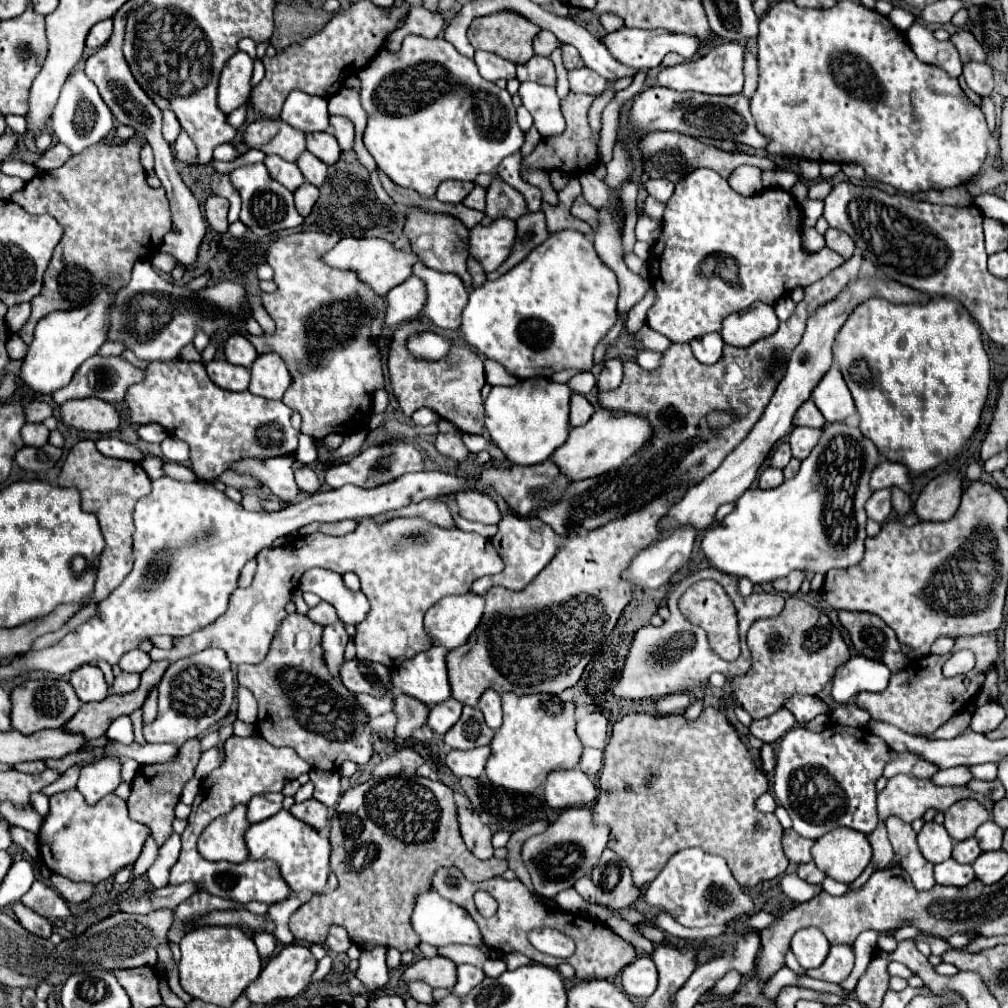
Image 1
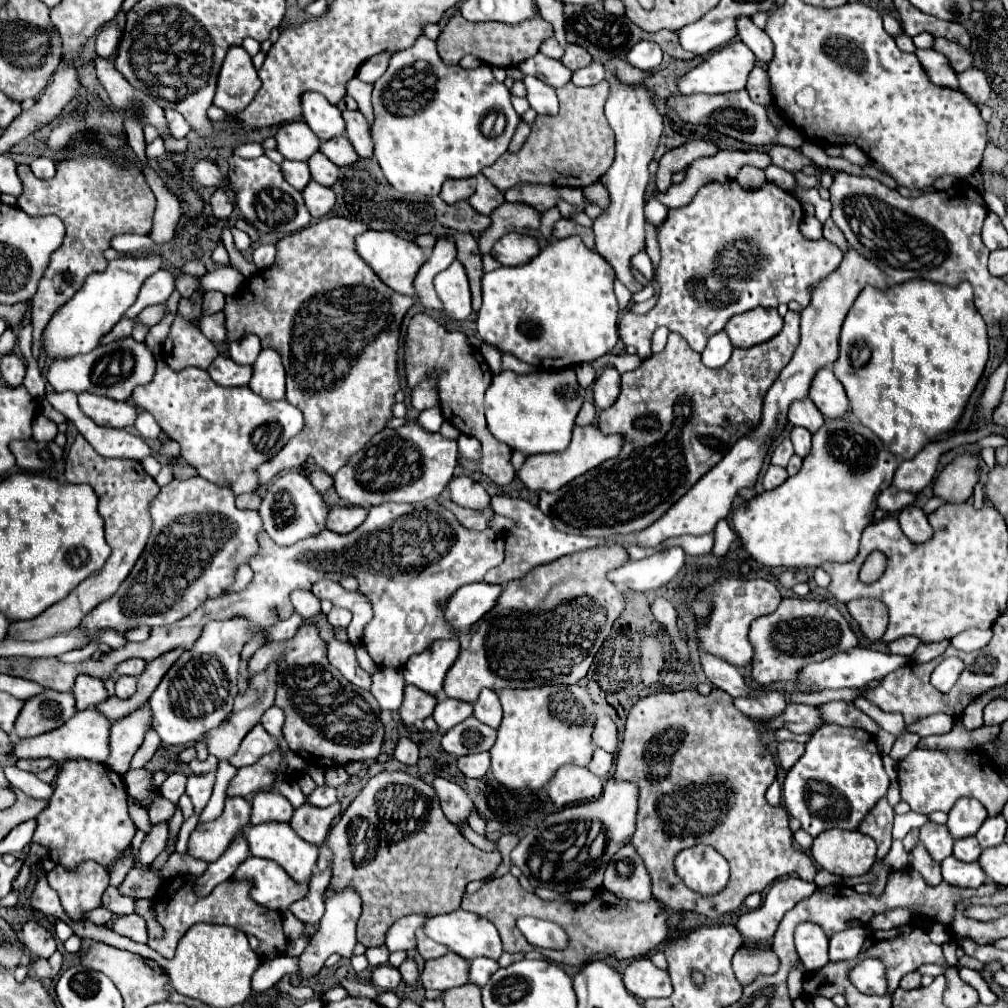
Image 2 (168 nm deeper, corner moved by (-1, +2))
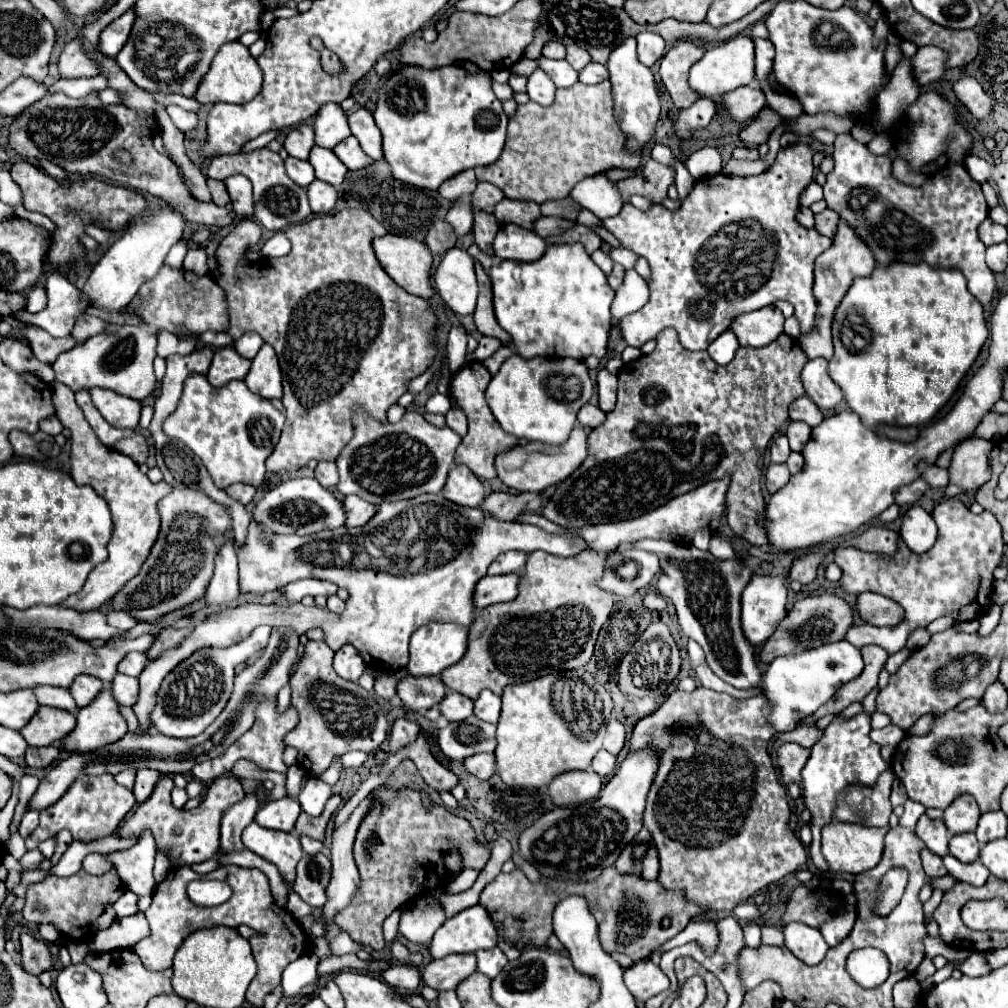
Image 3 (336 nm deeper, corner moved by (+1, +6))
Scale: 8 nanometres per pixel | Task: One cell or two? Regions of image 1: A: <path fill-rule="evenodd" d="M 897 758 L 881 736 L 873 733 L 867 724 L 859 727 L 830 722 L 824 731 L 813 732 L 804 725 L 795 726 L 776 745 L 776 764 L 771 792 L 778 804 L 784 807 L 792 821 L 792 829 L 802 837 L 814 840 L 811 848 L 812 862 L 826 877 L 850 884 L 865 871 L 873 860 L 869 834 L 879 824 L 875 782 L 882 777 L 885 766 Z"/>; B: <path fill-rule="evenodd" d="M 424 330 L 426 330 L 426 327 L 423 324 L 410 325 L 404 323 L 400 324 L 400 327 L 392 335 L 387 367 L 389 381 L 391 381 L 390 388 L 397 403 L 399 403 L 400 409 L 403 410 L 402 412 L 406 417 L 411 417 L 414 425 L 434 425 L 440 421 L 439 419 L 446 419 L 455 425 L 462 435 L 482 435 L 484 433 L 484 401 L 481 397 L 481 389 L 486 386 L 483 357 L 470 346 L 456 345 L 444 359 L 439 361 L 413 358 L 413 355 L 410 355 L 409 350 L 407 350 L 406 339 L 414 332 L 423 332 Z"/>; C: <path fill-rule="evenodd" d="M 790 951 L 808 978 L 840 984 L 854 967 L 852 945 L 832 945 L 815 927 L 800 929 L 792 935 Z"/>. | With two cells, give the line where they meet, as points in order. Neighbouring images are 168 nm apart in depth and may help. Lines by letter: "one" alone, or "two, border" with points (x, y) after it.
A: two, border (867, 836), (858, 830), (841, 826), (822, 834), (814, 840)
B: two, border (411, 417), (418, 408), (428, 407), (440, 418)
C: two, border (830, 946), (822, 963), (817, 967), (806, 970)

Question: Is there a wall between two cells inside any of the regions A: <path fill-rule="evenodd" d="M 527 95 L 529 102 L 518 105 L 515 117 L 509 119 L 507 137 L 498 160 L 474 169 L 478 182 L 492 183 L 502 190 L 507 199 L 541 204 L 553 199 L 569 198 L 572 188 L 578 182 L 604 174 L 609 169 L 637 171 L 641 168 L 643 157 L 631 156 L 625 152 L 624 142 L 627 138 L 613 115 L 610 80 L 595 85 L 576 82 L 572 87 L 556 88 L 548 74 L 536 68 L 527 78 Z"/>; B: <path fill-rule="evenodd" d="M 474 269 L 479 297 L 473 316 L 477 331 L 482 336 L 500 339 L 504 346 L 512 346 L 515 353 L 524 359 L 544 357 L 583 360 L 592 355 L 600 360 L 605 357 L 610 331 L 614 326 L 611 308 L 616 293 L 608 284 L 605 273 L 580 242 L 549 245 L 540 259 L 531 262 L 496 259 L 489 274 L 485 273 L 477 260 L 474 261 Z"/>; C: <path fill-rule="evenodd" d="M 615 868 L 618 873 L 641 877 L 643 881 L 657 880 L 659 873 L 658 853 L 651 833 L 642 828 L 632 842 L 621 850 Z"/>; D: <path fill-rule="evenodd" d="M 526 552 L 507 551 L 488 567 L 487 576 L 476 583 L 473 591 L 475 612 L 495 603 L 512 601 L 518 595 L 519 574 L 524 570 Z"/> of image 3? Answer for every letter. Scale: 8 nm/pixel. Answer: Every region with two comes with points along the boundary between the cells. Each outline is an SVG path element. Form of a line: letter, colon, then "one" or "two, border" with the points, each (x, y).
A: two, border (557, 88), (551, 105), (541, 106), (537, 102), (529, 101)
B: two, border (489, 274), (495, 320), (507, 334), (512, 345)
C: one
D: two, border (518, 574), (516, 572), (509, 572), (487, 576)

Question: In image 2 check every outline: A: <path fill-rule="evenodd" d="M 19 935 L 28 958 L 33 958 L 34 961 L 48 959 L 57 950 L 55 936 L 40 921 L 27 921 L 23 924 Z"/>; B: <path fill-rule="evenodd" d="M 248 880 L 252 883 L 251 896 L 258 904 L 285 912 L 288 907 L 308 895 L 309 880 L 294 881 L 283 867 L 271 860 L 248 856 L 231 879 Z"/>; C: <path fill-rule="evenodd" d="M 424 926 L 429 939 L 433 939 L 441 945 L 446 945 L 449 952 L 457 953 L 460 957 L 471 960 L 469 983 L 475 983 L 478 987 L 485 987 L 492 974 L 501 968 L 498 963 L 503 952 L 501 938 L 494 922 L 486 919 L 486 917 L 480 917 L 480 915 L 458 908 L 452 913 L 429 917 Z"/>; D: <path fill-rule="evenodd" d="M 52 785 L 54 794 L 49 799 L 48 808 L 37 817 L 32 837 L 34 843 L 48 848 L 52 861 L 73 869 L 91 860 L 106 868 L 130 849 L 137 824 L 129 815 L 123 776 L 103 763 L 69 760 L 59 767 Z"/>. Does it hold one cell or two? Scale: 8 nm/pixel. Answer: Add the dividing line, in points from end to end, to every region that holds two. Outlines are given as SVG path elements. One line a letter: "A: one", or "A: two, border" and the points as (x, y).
A: one
B: one
C: two, border (470, 959), (476, 956), (487, 956), (497, 960)
D: one

